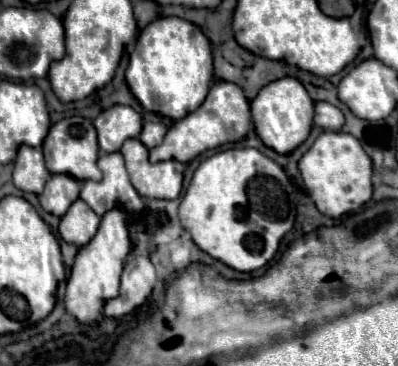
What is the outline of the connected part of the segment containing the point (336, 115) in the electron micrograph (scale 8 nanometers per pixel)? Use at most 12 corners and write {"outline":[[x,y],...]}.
{"outline":[[318,101],[314,123],[326,131],[340,131],[344,115],[338,107]]}

